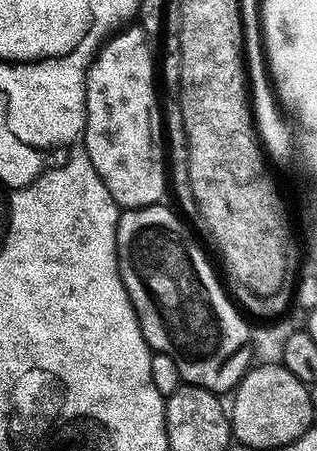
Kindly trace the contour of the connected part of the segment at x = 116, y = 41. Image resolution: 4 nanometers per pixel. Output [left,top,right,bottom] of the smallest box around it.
[84,25,170,209]

